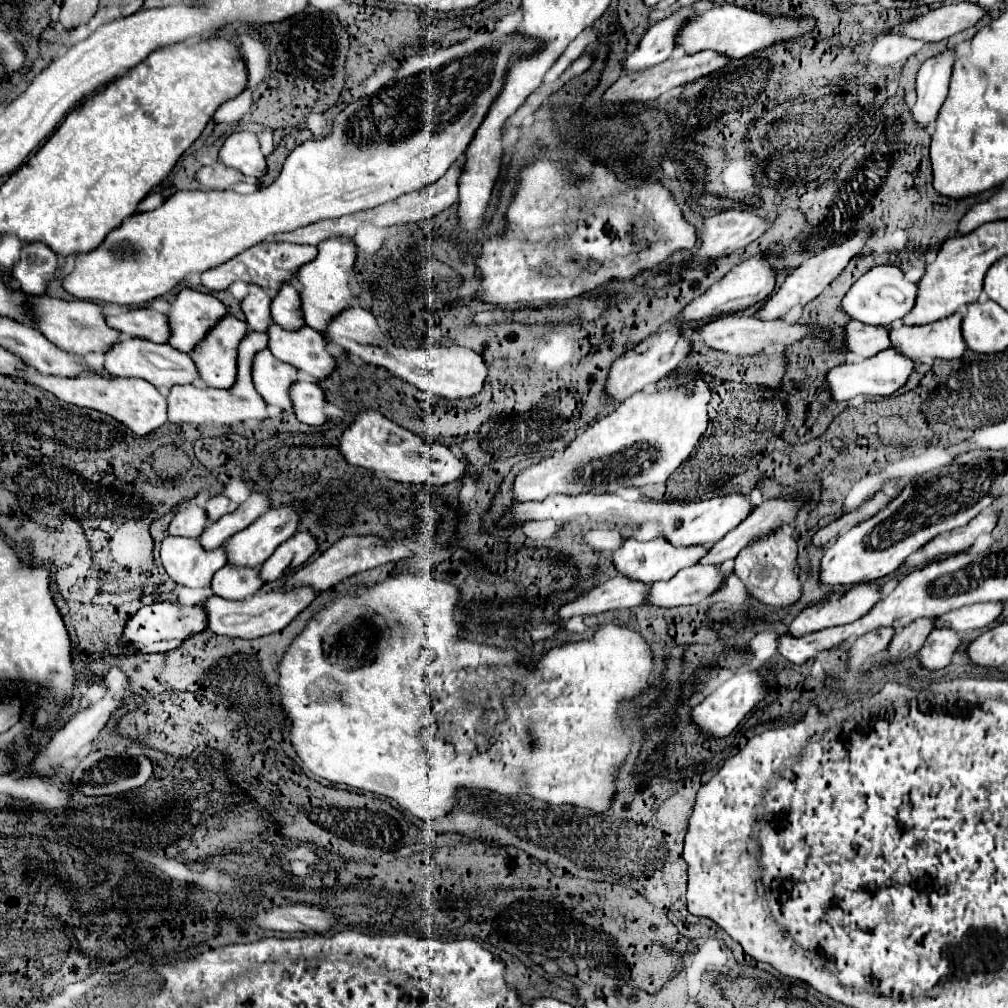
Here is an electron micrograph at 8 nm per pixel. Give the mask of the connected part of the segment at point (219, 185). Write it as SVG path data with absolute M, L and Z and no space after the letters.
M215 162L211 166L203 166L199 172L197 172L197 180L207 186L209 190L227 190L231 188L233 184L237 182L251 182L251 184L259 184L257 178L245 178L241 176L237 170L233 168L227 168L225 164L221 162Z

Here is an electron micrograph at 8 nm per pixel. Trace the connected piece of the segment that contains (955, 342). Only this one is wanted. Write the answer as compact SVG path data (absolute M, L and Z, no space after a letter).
M953 314L925 326L889 328L889 340L891 348L897 348L897 352L911 360L953 360L961 358L967 348L961 336L961 314Z

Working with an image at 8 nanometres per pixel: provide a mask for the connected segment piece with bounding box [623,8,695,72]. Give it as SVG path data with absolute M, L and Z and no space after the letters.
M681 8L673 16L653 24L647 34L641 38L637 50L627 54L623 72L639 72L641 68L653 68L669 58L675 46L675 36L685 18L689 18L695 10L693 8Z

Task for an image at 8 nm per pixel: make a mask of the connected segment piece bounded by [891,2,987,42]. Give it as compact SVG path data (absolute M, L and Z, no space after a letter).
M959 2L931 10L929 14L919 16L907 24L901 24L891 32L923 42L939 42L957 32L963 32L965 28L975 26L985 14L987 12L973 2Z

